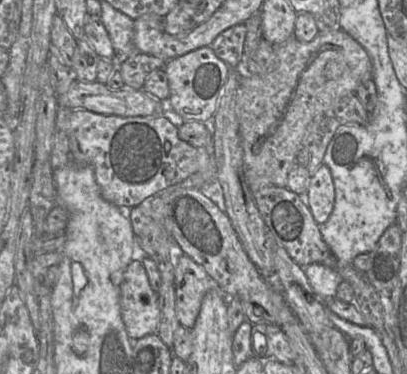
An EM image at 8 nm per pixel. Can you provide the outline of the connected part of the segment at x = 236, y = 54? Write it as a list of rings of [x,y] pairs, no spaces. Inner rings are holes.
[[[237,24],[220,33],[210,47],[219,59],[235,68],[244,58],[245,36],[245,24]]]

